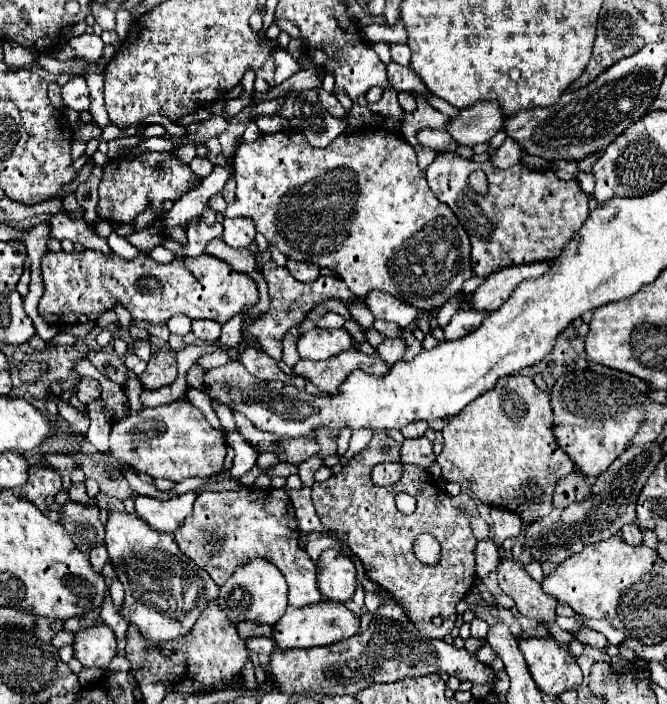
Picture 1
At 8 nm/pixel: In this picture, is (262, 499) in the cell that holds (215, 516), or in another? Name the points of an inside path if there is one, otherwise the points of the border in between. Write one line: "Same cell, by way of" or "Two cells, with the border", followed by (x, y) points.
Same cell, by way of (245, 510)

